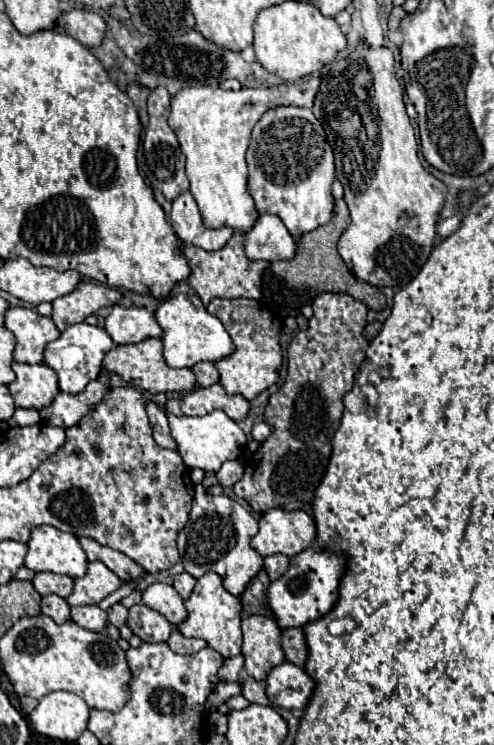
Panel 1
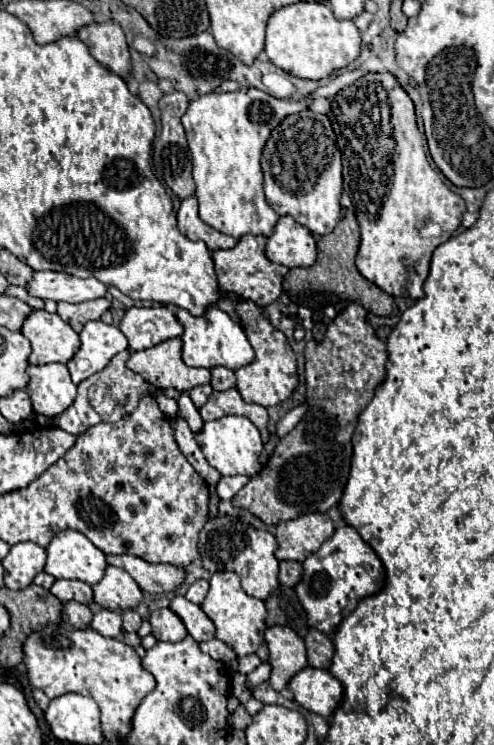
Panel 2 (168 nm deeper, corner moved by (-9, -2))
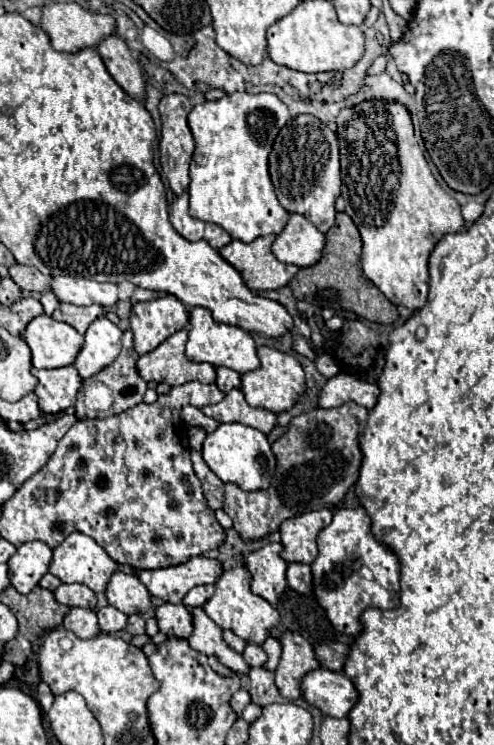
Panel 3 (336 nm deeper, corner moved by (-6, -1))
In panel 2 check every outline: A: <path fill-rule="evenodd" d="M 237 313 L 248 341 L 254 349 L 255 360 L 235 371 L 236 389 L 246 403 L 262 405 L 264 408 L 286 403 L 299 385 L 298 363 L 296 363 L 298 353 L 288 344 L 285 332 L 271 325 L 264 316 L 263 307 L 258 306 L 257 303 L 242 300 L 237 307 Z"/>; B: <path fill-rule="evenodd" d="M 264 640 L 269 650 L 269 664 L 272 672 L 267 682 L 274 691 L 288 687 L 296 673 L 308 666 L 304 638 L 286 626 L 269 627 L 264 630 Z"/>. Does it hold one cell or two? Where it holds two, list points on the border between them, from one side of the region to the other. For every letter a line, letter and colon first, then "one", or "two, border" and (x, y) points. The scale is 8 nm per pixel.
A: one
B: one

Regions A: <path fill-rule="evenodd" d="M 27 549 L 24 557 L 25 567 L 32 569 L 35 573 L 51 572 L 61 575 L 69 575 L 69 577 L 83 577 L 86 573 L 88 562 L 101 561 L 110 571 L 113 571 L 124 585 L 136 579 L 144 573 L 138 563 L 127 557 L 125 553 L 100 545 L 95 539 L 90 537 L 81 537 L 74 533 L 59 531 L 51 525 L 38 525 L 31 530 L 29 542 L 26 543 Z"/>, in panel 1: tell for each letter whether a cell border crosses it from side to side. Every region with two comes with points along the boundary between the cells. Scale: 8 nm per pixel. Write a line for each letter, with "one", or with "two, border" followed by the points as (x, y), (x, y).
A: two, border (77, 535), (78, 543), (88, 561)

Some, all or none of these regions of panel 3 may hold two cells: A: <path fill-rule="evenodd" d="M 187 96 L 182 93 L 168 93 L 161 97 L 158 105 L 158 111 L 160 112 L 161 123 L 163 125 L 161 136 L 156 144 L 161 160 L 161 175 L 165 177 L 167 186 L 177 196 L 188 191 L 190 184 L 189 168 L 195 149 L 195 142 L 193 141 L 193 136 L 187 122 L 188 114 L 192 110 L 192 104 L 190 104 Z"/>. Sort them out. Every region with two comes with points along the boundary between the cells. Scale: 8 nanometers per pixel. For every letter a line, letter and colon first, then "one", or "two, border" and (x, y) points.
A: one

